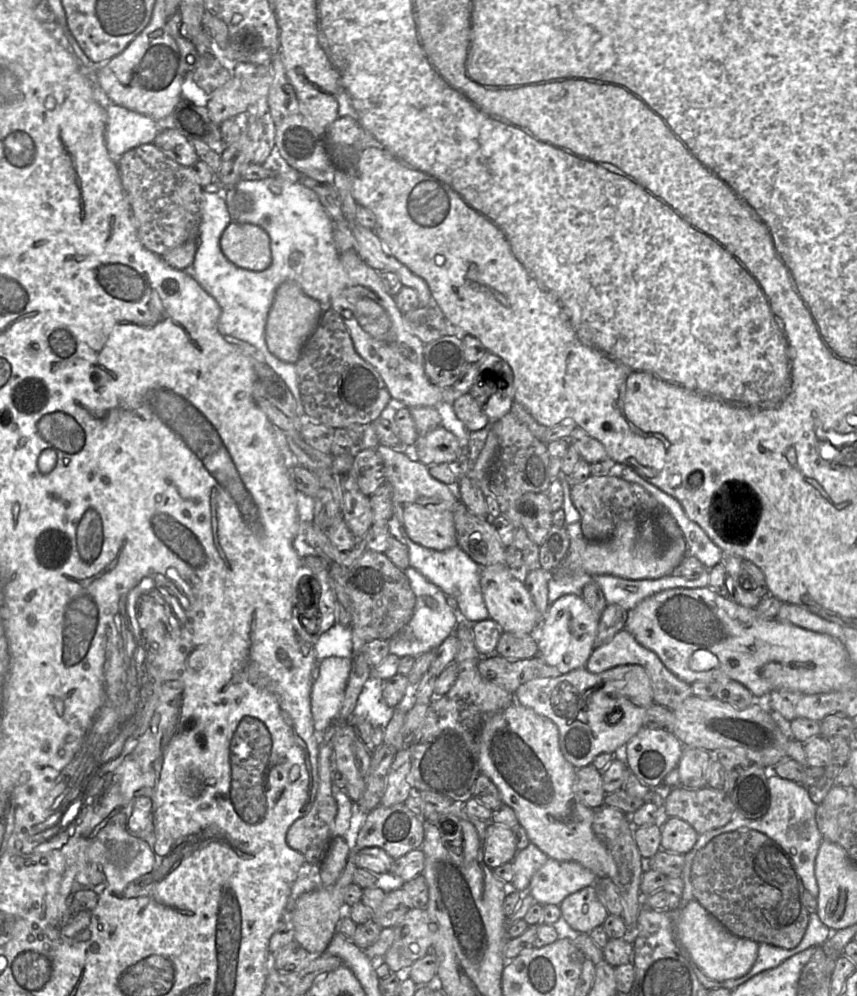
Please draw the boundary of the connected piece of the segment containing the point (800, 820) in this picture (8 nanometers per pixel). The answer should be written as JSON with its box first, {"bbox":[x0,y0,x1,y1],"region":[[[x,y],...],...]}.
{"bbox":[689,773,823,900],"region":[[[769,773],[767,779],[770,793],[770,806],[763,817],[751,820],[735,815],[725,826],[704,834],[699,834],[697,842],[689,852],[693,853],[694,859],[698,851],[710,840],[723,833],[736,830],[759,831],[778,843],[789,855],[797,874],[803,882],[804,888],[817,900],[819,888],[814,869],[818,850],[823,840],[815,818],[818,805],[816,805],[809,797],[808,788],[800,783],[780,778],[774,773]]]}

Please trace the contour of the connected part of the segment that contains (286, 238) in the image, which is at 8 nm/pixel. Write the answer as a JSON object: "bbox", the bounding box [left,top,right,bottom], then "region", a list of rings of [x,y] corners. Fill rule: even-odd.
{"bbox":[190,157,347,418],"region":[[[278,157],[275,174],[262,180],[241,179],[233,188],[238,192],[250,194],[254,201],[252,211],[233,222],[258,225],[267,232],[272,253],[271,265],[263,271],[250,271],[235,266],[224,256],[219,241],[232,219],[223,193],[203,191],[198,247],[190,273],[221,308],[219,332],[224,337],[232,337],[257,348],[266,364],[291,390],[297,415],[306,418],[296,364],[283,362],[269,351],[265,330],[276,289],[284,281],[297,282],[308,296],[321,304],[323,311],[331,309],[332,299],[346,286],[347,274],[334,241],[334,221],[321,204],[318,195],[302,182],[302,176]]]}

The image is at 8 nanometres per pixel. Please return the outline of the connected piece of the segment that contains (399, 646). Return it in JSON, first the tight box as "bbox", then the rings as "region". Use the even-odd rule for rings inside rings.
{"bbox":[389,567,461,658],"region":[[[412,567],[403,571],[407,575],[411,589],[416,596],[416,604],[410,622],[389,640],[389,654],[395,654],[399,658],[404,656],[416,658],[428,651],[434,651],[449,635],[455,634],[455,629],[461,618],[457,611],[449,607],[446,595],[440,588]],[[425,599],[427,599],[427,602]]]}

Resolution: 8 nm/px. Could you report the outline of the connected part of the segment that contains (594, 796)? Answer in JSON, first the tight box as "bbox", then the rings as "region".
{"bbox":[575,765,606,810],"region":[[[593,765],[577,769],[575,794],[583,805],[597,810],[604,805],[606,793],[603,789],[602,771]]]}

